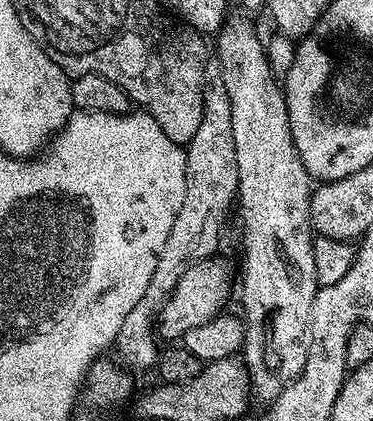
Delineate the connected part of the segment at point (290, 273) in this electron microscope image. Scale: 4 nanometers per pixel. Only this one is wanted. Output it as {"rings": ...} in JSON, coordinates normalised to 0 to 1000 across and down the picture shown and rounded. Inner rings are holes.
{"rings":[[[614,40],[601,59],[590,64],[584,83],[576,88],[579,119],[574,109],[576,140],[590,152],[590,169],[598,171],[598,188],[606,190],[606,219],[617,226],[617,268],[627,292],[627,361],[638,371],[638,499],[643,489],[643,527],[654,534],[654,665],[638,675],[638,708],[654,724],[649,758],[654,779],[654,815],[649,824],[649,857],[665,879],[673,907],[673,933],[686,936],[708,952],[708,960],[737,955],[740,943],[761,929],[775,912],[810,884],[820,865],[820,846],[831,827],[826,805],[836,770],[836,724],[842,703],[853,686],[847,648],[842,646],[842,580],[836,568],[842,549],[836,542],[836,515],[831,513],[831,473],[842,449],[842,425],[828,413],[826,401],[810,390],[810,371],[799,371],[799,352],[783,330],[777,314],[777,285],[772,283],[772,235],[761,230],[761,209],[753,188],[740,183],[740,169],[724,162],[724,143],[716,138],[710,119],[710,93],[686,83],[686,71],[654,43]]]}

